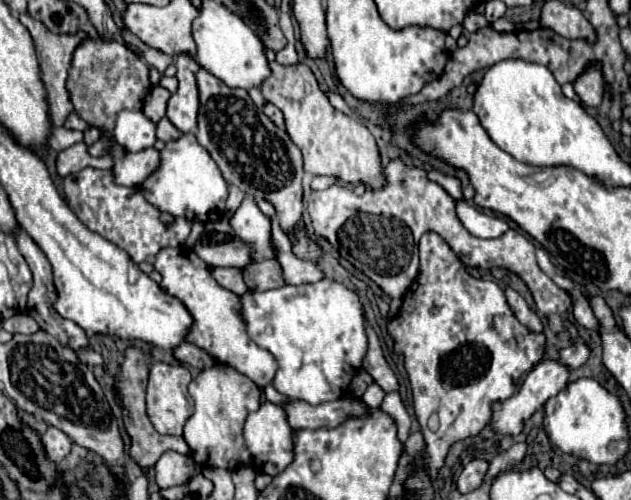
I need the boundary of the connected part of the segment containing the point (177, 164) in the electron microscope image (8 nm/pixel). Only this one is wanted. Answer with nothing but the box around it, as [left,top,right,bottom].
[141,133,227,221]

